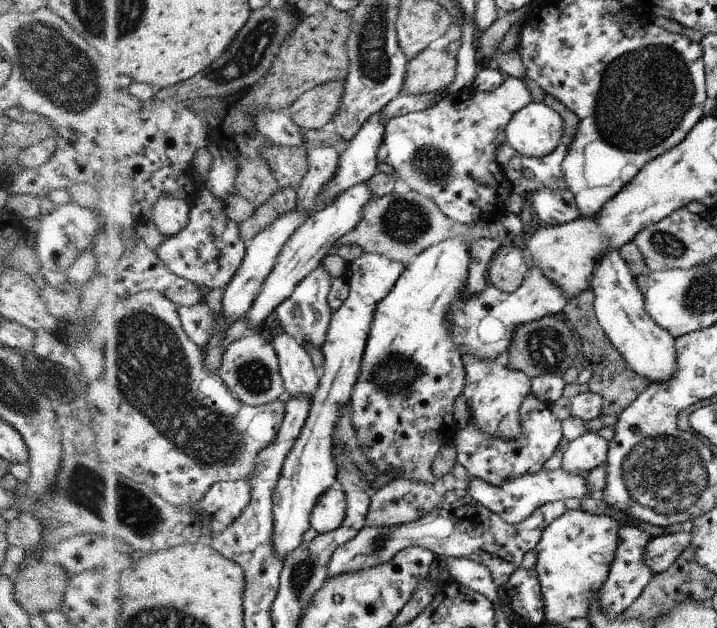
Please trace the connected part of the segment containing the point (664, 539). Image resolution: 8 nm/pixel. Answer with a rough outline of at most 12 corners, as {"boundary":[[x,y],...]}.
{"boundary":[[688,530],[652,537],[642,562],[665,573],[690,545]]}

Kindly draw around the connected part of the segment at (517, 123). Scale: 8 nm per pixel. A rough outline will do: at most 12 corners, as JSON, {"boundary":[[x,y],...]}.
{"boundary":[[530,102],[507,128],[507,143],[522,156],[557,149],[562,118]]}

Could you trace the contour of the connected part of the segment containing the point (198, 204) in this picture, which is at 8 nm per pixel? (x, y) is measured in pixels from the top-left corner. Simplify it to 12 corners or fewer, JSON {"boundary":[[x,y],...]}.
{"boundary":[[202,187],[190,226],[157,251],[206,291],[227,289],[248,256],[228,202]]}

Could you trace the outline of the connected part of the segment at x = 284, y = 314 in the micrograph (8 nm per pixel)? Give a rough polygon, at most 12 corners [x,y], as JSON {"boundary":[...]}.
{"boundary":[[324,266],[277,310],[286,333],[323,350],[335,313]]}

